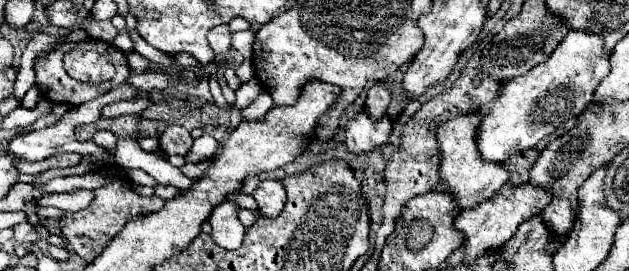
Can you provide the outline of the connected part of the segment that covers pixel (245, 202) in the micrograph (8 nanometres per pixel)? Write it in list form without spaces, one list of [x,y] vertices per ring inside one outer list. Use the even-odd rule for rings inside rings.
[[[240,190],[230,192],[230,194],[226,196],[226,200],[228,200],[228,202],[236,202],[240,208],[248,208],[248,210],[256,210],[256,208],[258,208],[256,200],[254,200],[250,194],[244,194],[244,192],[240,192]]]

